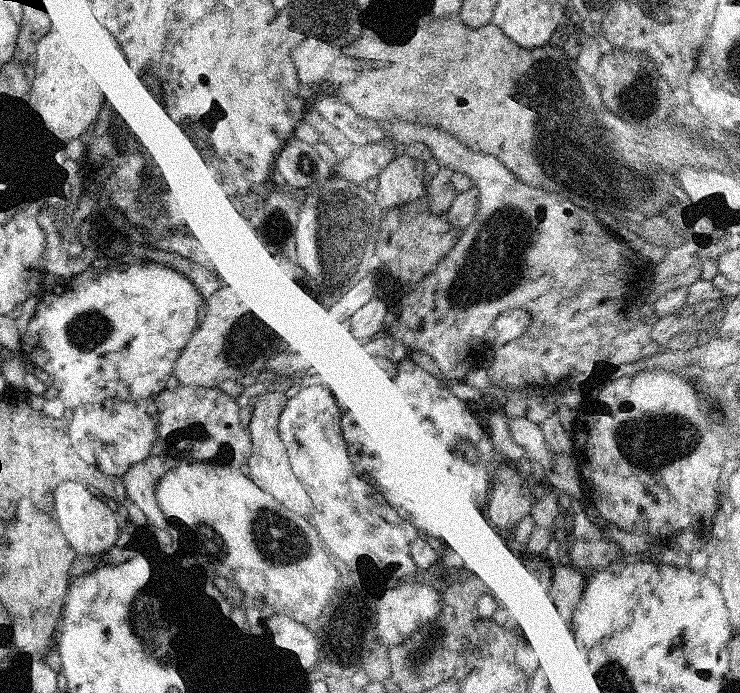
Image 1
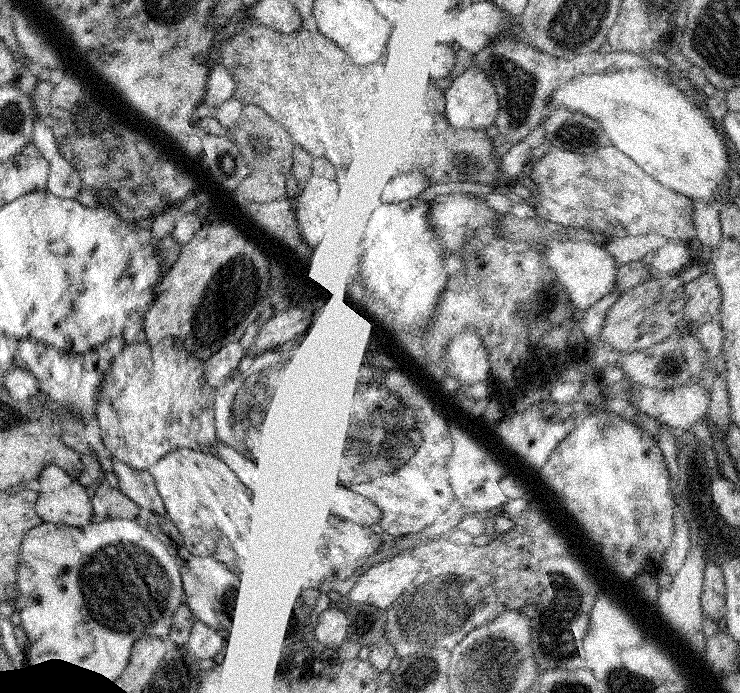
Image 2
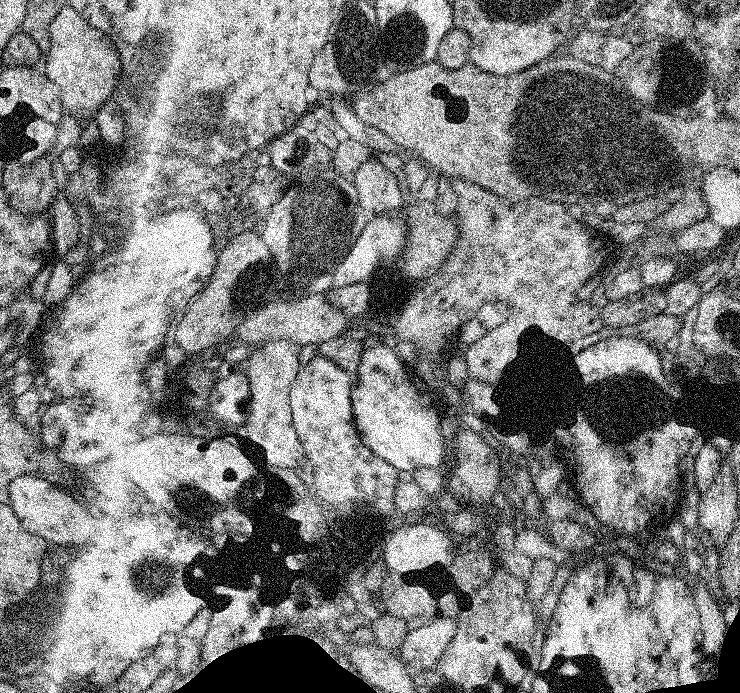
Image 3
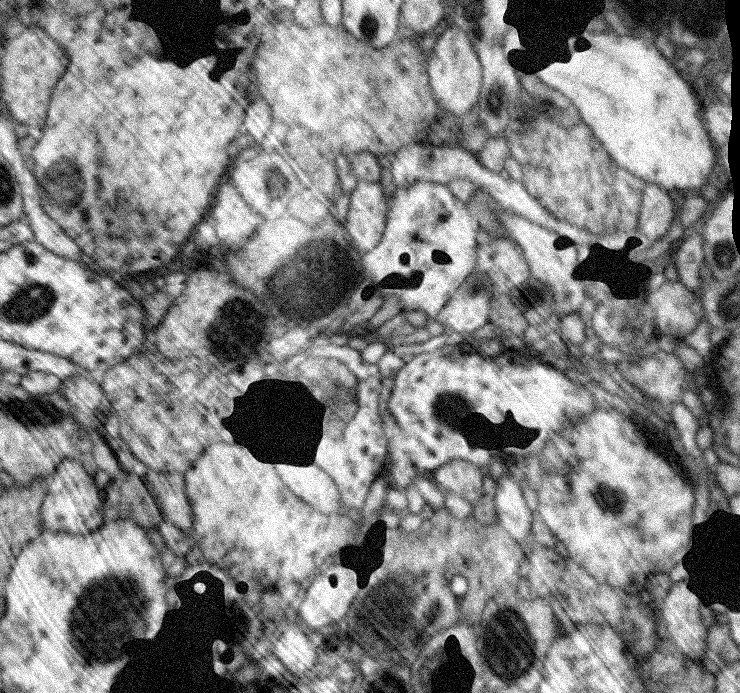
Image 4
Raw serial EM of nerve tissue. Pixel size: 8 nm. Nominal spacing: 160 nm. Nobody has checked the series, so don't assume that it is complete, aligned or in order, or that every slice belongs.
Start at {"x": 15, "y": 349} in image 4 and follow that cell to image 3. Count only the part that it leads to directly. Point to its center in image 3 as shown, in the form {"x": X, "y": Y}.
{"x": 85, "y": 431}

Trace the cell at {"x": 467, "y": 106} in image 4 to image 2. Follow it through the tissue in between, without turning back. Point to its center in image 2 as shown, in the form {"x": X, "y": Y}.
{"x": 472, "y": 105}

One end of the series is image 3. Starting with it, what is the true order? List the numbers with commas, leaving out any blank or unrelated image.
3, 1, 2, 4

